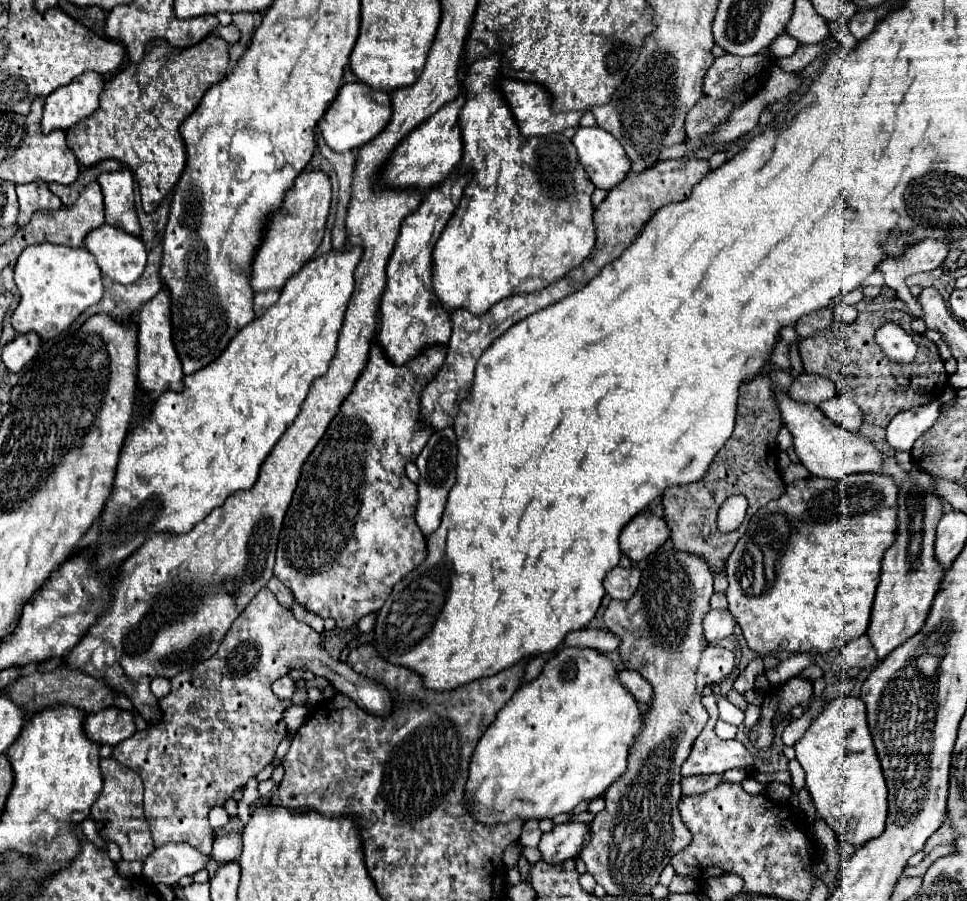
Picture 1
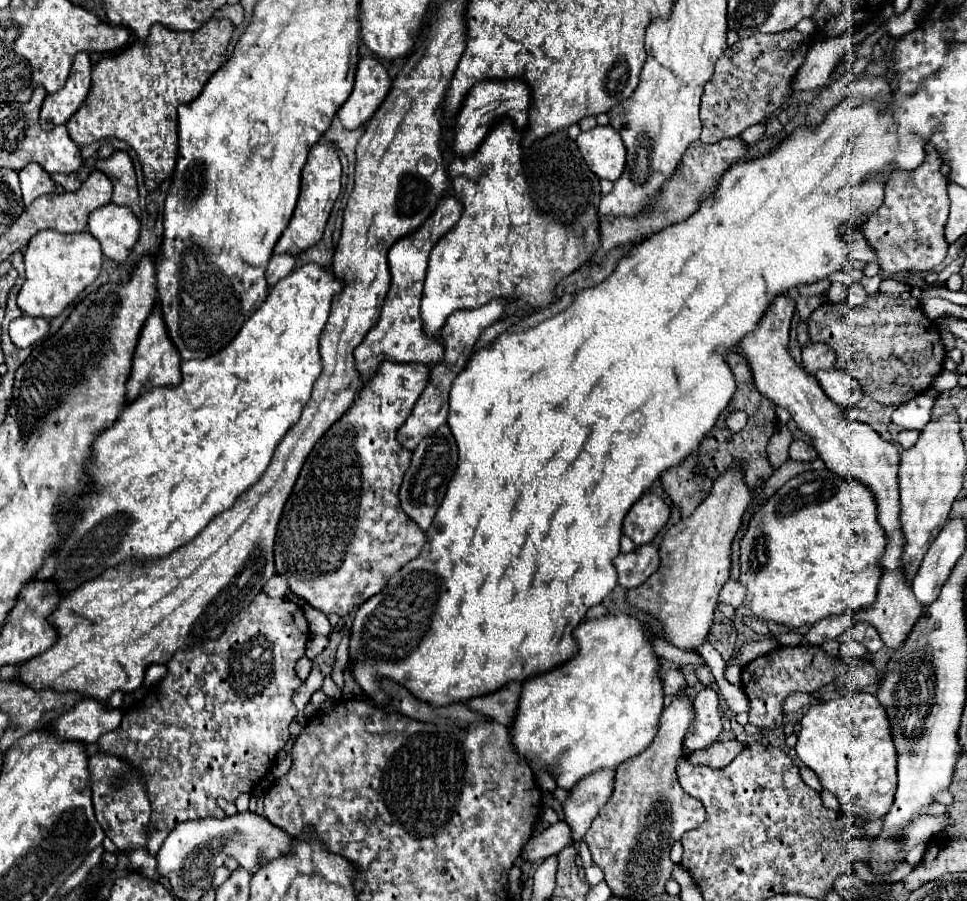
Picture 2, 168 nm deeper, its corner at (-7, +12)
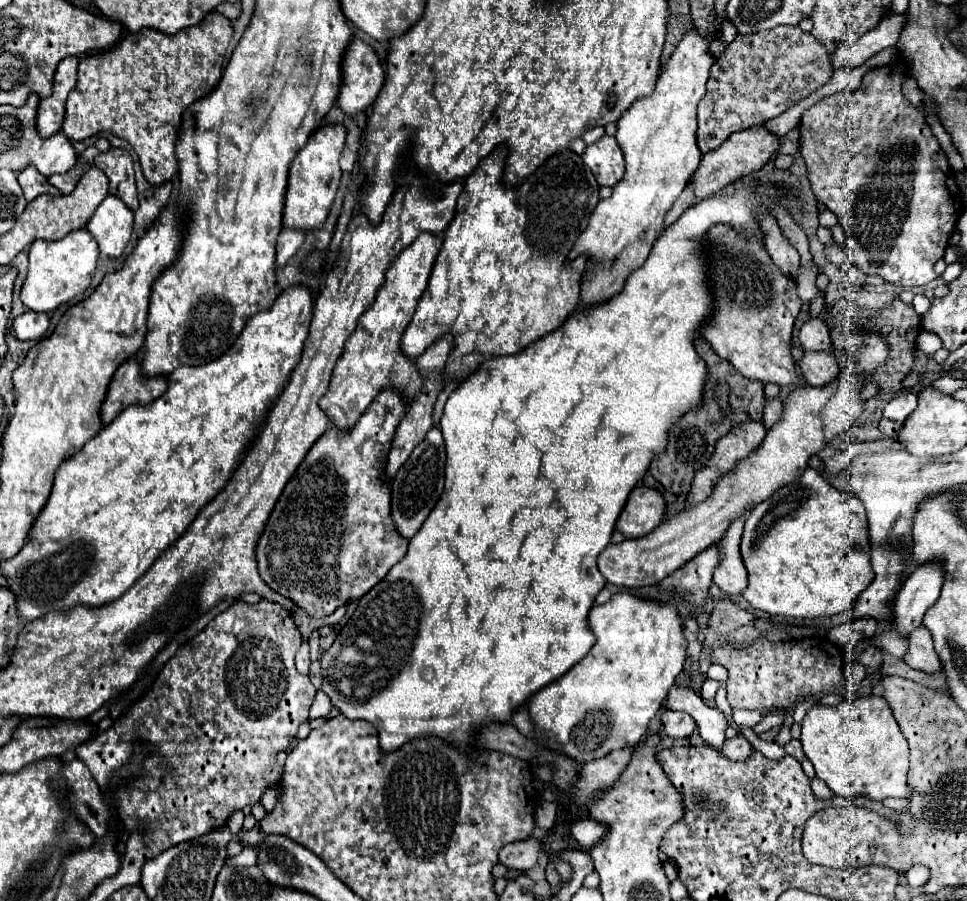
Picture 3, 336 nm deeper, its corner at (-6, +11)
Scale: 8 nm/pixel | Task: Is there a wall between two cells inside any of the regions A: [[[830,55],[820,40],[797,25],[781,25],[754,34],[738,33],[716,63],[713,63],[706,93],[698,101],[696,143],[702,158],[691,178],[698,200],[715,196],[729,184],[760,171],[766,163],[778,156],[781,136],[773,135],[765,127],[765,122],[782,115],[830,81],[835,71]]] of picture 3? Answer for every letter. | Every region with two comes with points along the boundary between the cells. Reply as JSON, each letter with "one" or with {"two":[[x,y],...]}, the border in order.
{"A":{"two":[[764,123],[755,123],[750,127],[734,131],[719,146],[702,155]]}}

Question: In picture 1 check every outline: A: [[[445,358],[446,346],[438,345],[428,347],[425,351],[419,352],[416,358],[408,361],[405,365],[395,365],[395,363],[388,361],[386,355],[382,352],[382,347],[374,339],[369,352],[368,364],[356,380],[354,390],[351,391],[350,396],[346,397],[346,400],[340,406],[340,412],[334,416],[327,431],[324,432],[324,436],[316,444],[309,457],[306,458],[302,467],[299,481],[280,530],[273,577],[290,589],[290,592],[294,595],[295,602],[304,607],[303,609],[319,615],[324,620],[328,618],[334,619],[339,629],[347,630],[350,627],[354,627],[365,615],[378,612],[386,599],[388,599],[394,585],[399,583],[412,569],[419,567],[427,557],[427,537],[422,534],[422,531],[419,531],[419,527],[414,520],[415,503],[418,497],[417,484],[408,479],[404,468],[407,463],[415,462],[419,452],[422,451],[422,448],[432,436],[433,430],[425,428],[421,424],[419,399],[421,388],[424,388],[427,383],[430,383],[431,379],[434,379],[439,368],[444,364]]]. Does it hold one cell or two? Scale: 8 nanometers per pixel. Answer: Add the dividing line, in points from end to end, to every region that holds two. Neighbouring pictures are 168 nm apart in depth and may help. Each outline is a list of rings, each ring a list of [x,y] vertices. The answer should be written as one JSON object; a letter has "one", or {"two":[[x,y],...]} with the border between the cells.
{"A":"one"}

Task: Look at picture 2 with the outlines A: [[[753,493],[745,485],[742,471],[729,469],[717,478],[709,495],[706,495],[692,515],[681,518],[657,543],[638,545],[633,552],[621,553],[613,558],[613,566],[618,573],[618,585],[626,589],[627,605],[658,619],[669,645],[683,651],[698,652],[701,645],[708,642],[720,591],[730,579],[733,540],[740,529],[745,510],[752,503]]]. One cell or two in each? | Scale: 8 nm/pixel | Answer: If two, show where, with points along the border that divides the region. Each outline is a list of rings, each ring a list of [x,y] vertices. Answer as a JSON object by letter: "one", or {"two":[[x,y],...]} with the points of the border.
{"A":{"two":[[657,543],[658,566],[643,582],[636,587],[626,590]]}}

